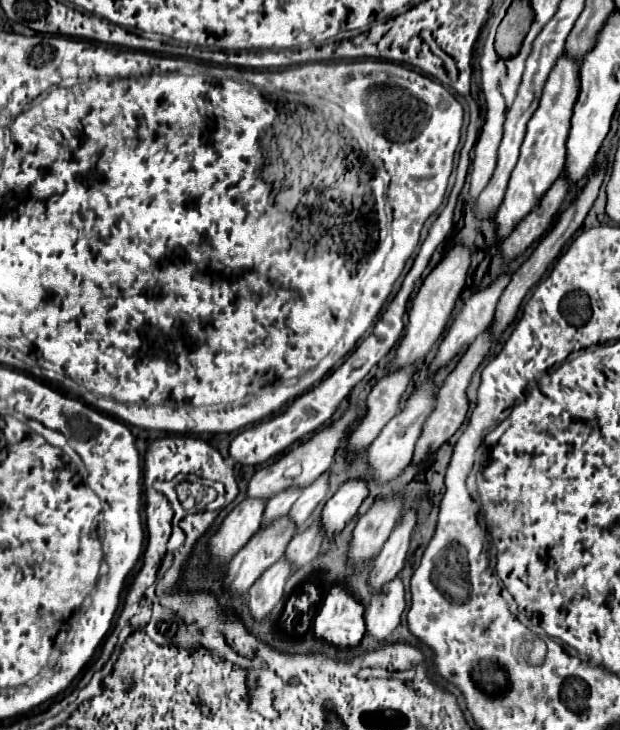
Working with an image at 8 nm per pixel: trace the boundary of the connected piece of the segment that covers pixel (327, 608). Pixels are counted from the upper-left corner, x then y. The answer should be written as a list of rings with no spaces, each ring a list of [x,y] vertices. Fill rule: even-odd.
[[[335,583],[319,611],[313,631],[319,639],[327,639],[339,647],[357,645],[365,633],[365,607],[343,583]],[[337,613],[337,615],[329,615]]]

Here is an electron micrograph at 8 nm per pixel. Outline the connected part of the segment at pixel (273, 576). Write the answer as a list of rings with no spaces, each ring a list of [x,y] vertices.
[[[279,559],[263,571],[263,575],[249,589],[249,609],[257,621],[263,621],[267,613],[279,603],[283,597],[283,589],[287,579],[293,573],[293,563],[289,559]]]

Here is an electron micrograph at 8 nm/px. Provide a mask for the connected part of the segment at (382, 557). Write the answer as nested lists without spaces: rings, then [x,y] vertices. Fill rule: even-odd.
[[[407,509],[401,517],[401,521],[395,525],[393,533],[389,535],[387,543],[383,545],[381,553],[375,559],[373,571],[369,575],[369,585],[373,589],[383,587],[389,583],[405,565],[405,557],[409,553],[409,543],[411,543],[411,533],[413,527],[417,525],[417,509]]]

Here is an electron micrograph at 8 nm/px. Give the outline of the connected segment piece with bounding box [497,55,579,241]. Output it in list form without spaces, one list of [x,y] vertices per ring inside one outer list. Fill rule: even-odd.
[[[561,55],[547,77],[539,107],[535,109],[533,117],[527,123],[527,133],[521,145],[519,161],[511,173],[505,199],[497,211],[499,241],[503,241],[515,229],[515,223],[519,223],[519,219],[523,219],[527,211],[531,211],[531,207],[539,201],[539,195],[543,195],[543,191],[547,191],[547,187],[551,187],[551,183],[563,171],[565,141],[569,135],[569,121],[577,97],[579,97],[579,61],[569,55]]]

